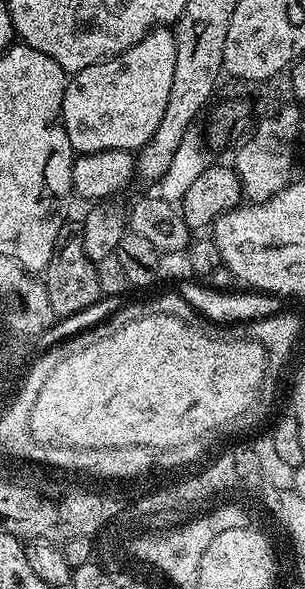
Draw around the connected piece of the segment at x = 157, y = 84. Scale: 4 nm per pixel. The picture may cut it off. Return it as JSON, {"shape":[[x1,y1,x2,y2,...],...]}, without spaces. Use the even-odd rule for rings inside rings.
{"shape":[[159,28,144,35,136,45,125,50,123,54,116,54,104,62,92,64,79,74,73,75,66,83,60,121,68,132,68,140,75,155,109,150,141,150,144,144,148,144,148,140,152,140,152,132,160,128,164,108,168,108,168,92,172,92,172,72,176,72,174,32,170,28]]}

